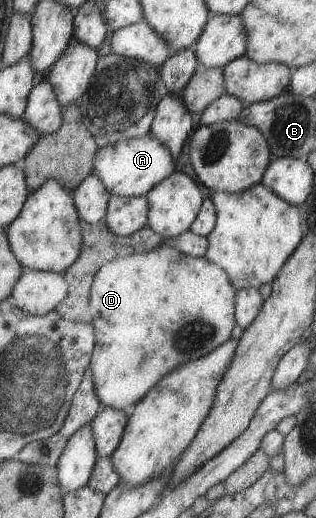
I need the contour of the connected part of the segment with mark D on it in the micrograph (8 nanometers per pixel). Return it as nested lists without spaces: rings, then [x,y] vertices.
[[[160,245],[147,253],[134,253],[129,256],[116,257],[105,262],[94,275],[89,288],[89,306],[88,312],[91,316],[90,323],[93,326],[95,343],[88,369],[90,369],[94,392],[101,402],[102,406],[115,409],[122,409],[128,412],[148,392],[151,386],[154,386],[166,373],[173,371],[178,365],[188,361],[196,360],[214,348],[219,347],[223,342],[230,338],[230,330],[235,324],[235,288],[228,280],[228,275],[217,264],[206,260],[206,257],[191,257],[182,254],[174,247]]]

